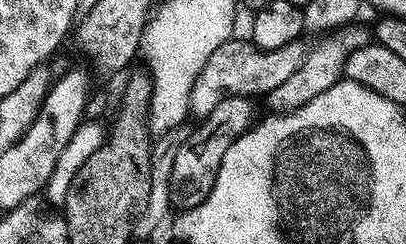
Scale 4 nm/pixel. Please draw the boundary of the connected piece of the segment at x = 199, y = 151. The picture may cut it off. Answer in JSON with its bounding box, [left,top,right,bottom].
[169,96,254,210]

